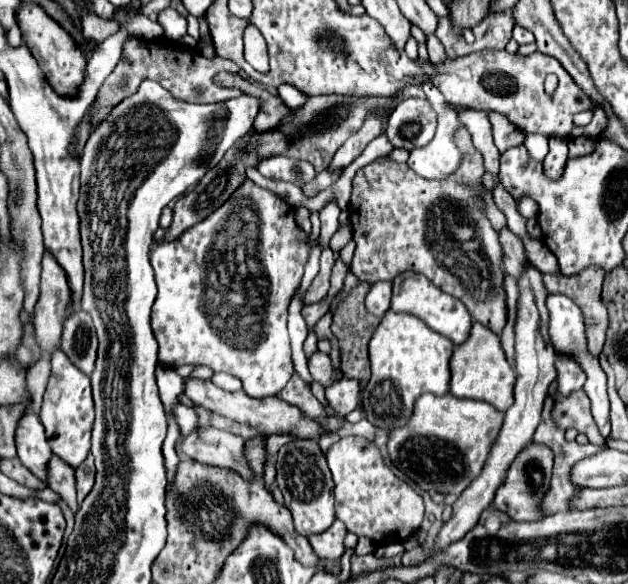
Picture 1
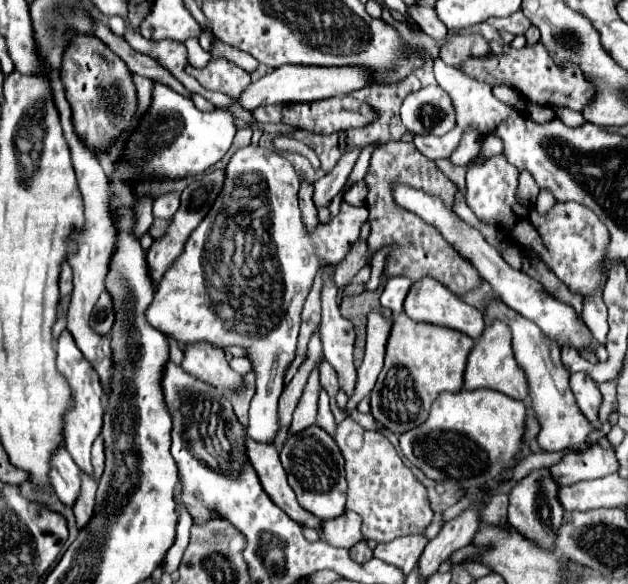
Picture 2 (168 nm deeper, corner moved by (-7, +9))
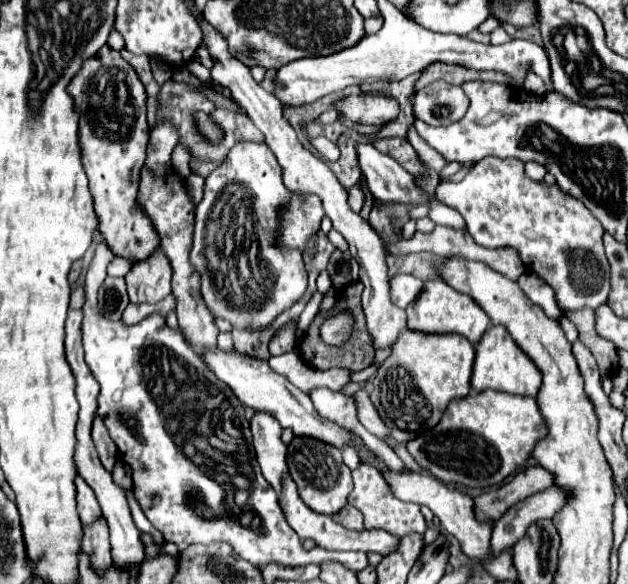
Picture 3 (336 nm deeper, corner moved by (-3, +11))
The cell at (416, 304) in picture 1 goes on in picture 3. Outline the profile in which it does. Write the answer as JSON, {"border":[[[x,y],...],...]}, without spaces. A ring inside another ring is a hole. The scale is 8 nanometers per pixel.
{"border":[[[443,280],[425,282],[421,296],[413,304],[409,304],[409,308],[407,308],[407,328],[413,332],[461,334],[471,344],[477,344],[481,340],[483,332],[487,330],[487,326],[489,326],[489,316],[485,314],[485,310],[481,306],[477,306],[477,302],[471,296],[453,290]]]}

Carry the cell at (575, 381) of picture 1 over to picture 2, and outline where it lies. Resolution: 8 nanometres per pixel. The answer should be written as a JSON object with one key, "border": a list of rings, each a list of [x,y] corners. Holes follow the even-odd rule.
{"border":[[[575,372],[571,374],[569,378],[569,384],[571,384],[571,390],[577,398],[577,406],[579,410],[591,420],[591,424],[595,428],[599,428],[599,422],[597,422],[597,410],[601,406],[601,392],[597,388],[597,384],[583,372]]]}

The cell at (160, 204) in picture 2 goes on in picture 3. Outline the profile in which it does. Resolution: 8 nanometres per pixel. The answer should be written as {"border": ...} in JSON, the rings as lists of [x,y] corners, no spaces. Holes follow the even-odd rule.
{"border":[[[177,146],[173,150],[173,170],[181,170],[181,176],[187,178],[191,174],[189,170],[189,162],[191,162],[191,152],[187,146]]]}

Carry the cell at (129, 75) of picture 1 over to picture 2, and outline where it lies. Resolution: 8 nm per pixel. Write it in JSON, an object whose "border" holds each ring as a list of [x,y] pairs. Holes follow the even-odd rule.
{"border":[[[213,58],[203,68],[195,68],[195,66],[187,64],[185,72],[189,76],[193,76],[205,90],[223,92],[231,98],[237,98],[251,84],[249,72],[245,72],[243,68],[239,68],[233,62],[223,60],[223,58]]]}

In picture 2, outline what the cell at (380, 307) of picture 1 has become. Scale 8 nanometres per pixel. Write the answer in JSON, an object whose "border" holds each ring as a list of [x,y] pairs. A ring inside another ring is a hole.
{"border":[[[405,276],[389,278],[385,288],[383,288],[383,294],[381,294],[381,306],[389,308],[393,314],[401,314],[403,312],[403,300],[405,300],[411,284],[413,284],[413,280],[405,278]]]}

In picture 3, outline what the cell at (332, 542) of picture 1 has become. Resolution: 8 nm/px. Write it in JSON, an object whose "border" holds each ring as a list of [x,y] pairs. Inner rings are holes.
{"border":[[[347,504],[341,512],[331,516],[337,524],[349,528],[349,530],[363,530],[363,516],[361,512],[357,512],[357,508],[353,508],[351,504]]]}

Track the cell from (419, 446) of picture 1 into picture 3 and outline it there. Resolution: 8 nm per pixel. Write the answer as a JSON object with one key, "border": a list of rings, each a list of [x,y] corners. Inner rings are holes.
{"border":[[[485,390],[479,394],[473,392],[461,400],[453,400],[445,410],[441,422],[433,430],[421,434],[417,440],[411,440],[407,444],[407,450],[421,464],[423,470],[431,472],[435,478],[443,480],[445,484],[453,482],[453,484],[463,484],[467,488],[493,488],[503,484],[511,474],[515,474],[521,466],[525,466],[535,444],[545,436],[547,436],[547,424],[537,408],[535,398]]]}

